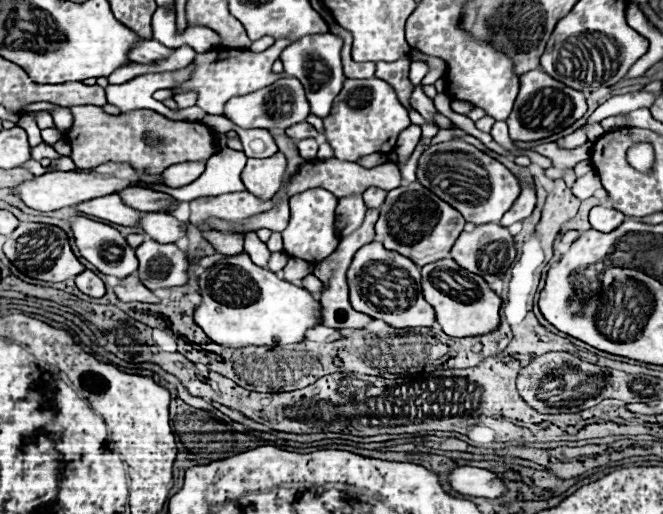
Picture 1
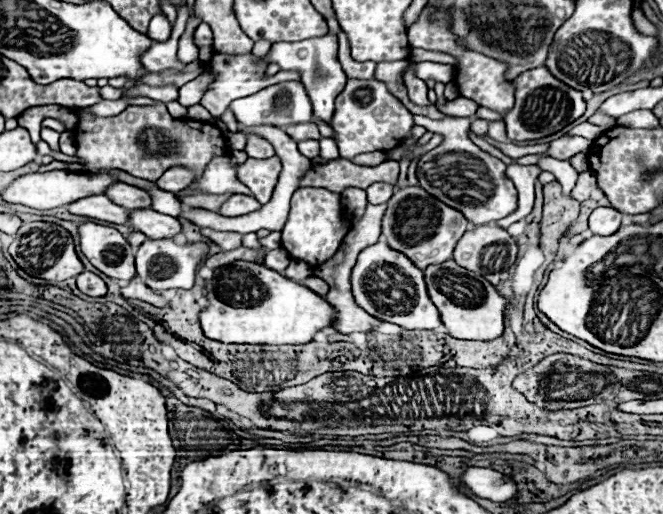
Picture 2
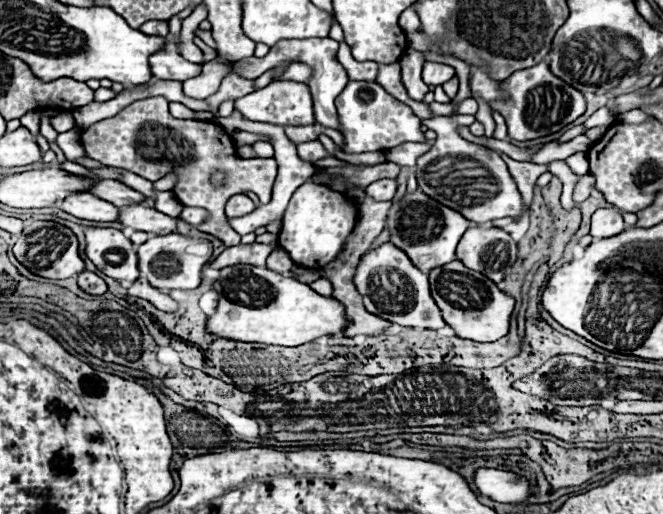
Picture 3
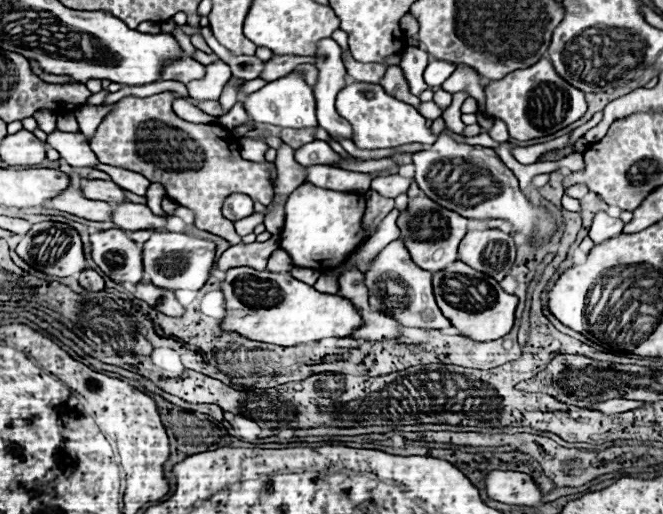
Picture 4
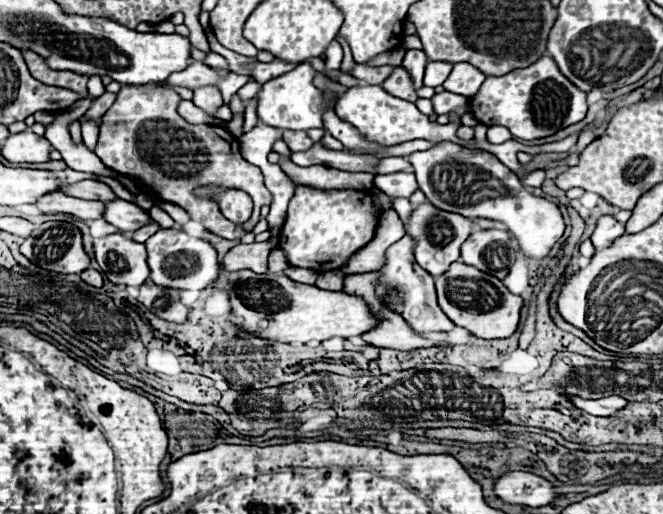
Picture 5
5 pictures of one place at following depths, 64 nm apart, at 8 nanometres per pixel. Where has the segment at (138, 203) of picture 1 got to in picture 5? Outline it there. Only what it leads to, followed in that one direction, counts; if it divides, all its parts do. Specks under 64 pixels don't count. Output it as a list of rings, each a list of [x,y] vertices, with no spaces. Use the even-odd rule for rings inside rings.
[[[82,180],[82,182],[76,182],[76,184],[62,184],[62,188],[58,188],[58,192],[66,192],[74,198],[100,200],[100,202],[108,202],[108,200],[116,198],[116,194],[110,190],[110,186],[106,186],[104,182],[96,182],[96,180]]]

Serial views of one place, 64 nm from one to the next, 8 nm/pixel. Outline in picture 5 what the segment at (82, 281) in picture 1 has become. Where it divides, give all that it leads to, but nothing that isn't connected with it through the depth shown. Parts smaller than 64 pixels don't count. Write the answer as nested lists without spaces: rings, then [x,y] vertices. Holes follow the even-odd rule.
[[[94,268],[84,270],[80,276],[82,276],[82,280],[84,280],[86,284],[90,284],[90,286],[96,286],[96,288],[102,286],[102,274],[100,274],[98,270],[94,270]]]

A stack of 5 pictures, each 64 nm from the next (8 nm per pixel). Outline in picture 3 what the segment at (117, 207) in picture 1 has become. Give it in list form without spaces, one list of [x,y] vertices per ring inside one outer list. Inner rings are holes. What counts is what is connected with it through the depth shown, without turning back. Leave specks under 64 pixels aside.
[[[76,192],[74,196],[68,196],[66,200],[60,200],[54,206],[76,218],[84,218],[84,220],[92,220],[92,222],[118,220],[118,208],[114,204],[100,200],[88,192]]]

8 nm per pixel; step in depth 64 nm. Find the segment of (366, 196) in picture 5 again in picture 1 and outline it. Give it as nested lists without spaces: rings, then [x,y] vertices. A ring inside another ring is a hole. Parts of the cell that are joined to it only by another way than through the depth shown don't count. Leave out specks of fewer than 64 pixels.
[[[310,188],[306,192],[294,194],[290,198],[292,216],[290,216],[288,228],[282,232],[284,252],[292,258],[302,258],[302,260],[312,262],[312,264],[330,256],[330,252],[334,252],[334,248],[340,242],[340,236],[338,236],[336,226],[334,226],[336,204],[338,204],[338,198],[324,188]]]

